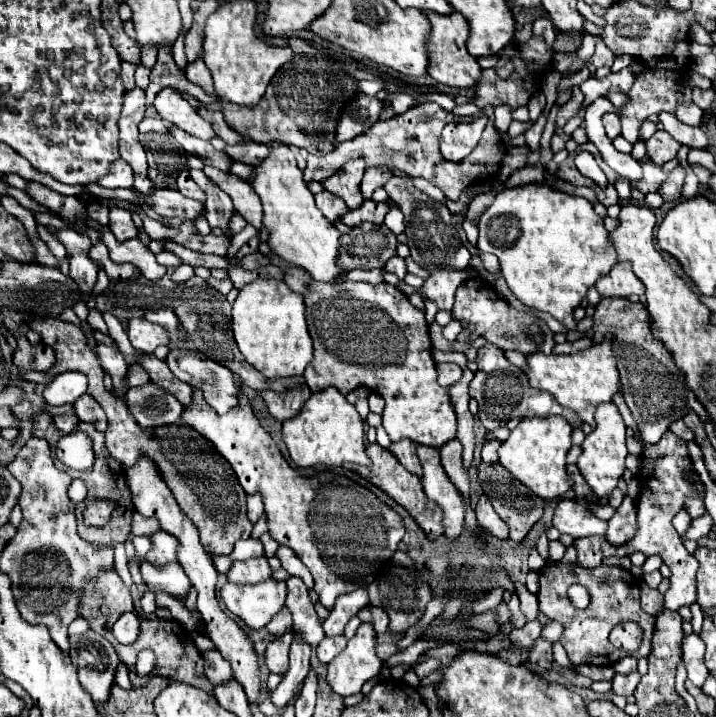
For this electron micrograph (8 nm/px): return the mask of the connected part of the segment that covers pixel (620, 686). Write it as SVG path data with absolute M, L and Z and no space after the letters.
M634 671L634 673L628 673L628 675L614 675L614 679L612 679L612 691L616 693L616 695L622 695L622 697L630 697L632 693L634 693L634 689L638 687L638 683L640 683L640 673L638 671Z

